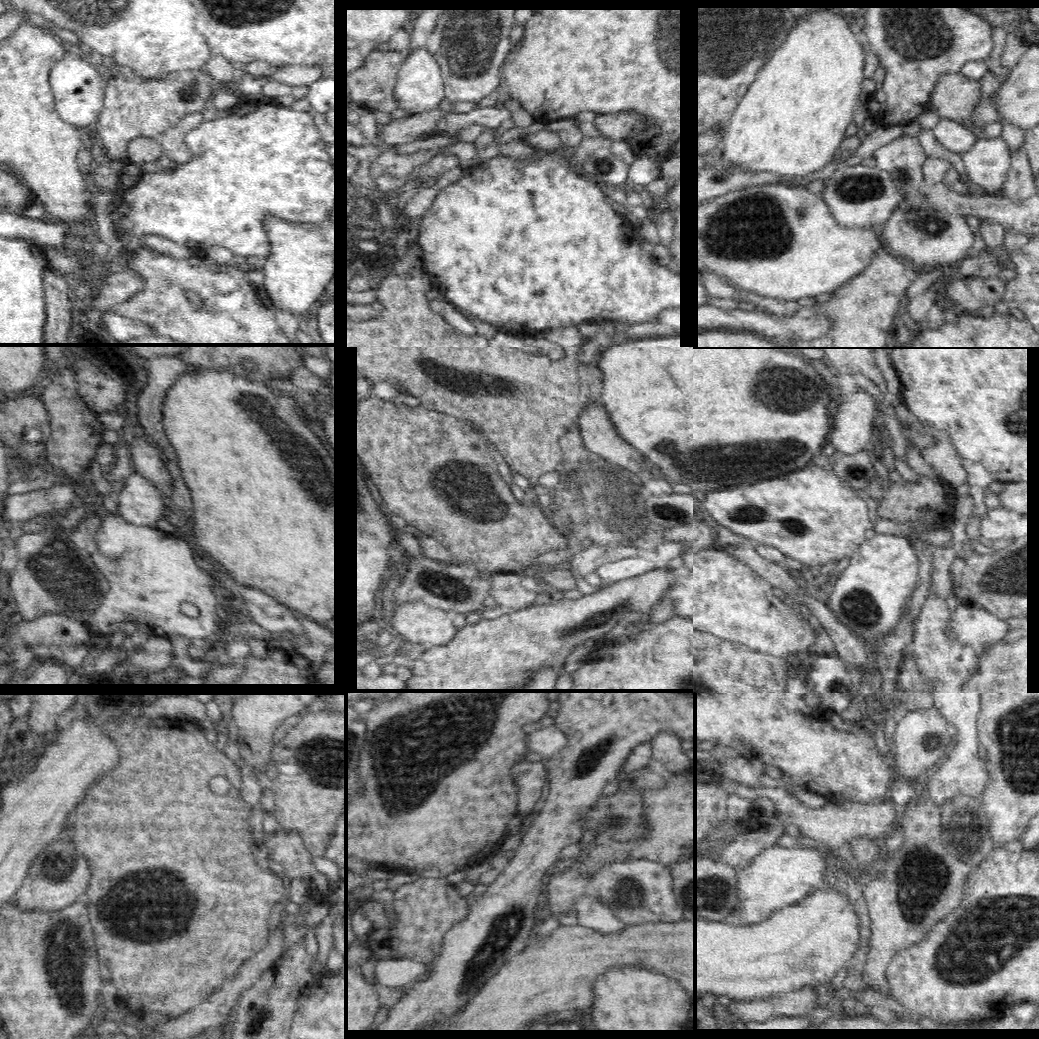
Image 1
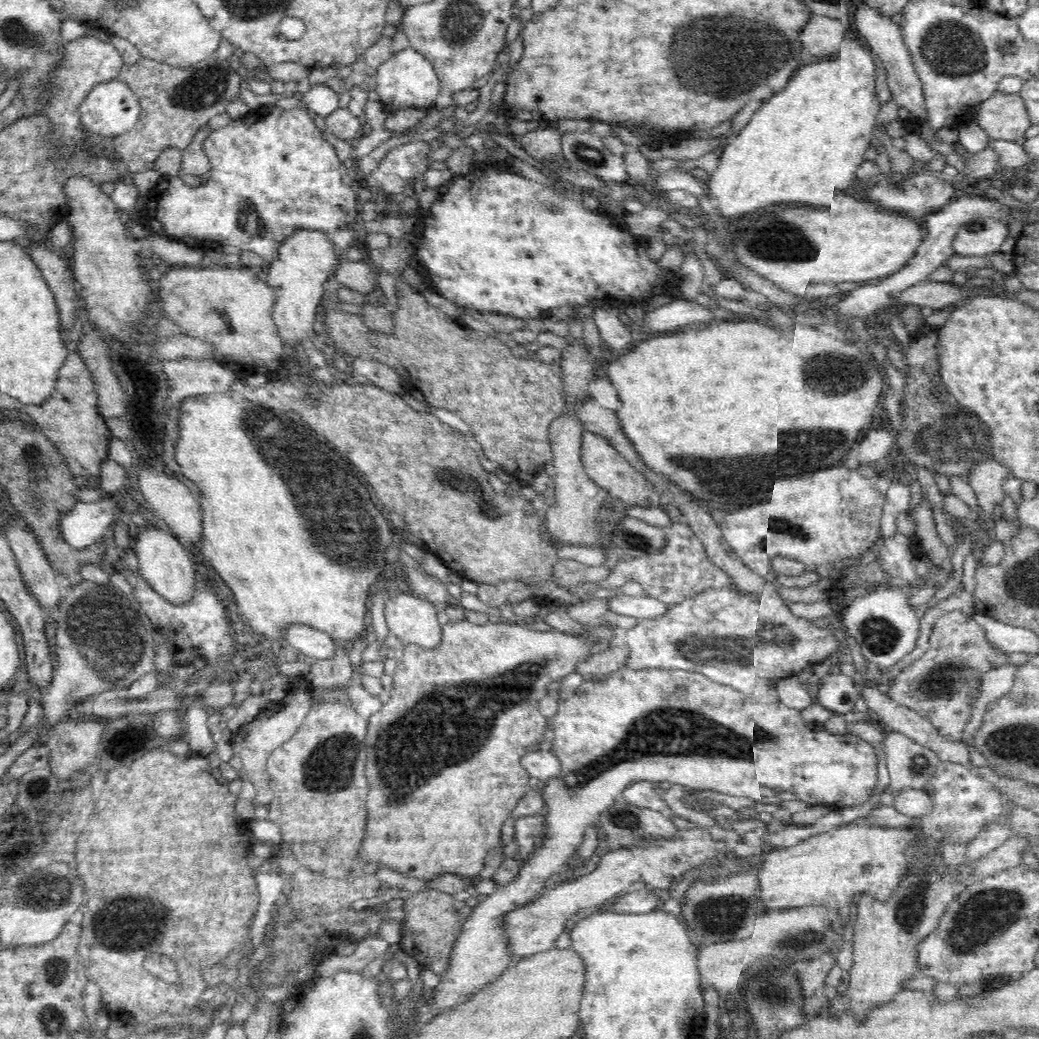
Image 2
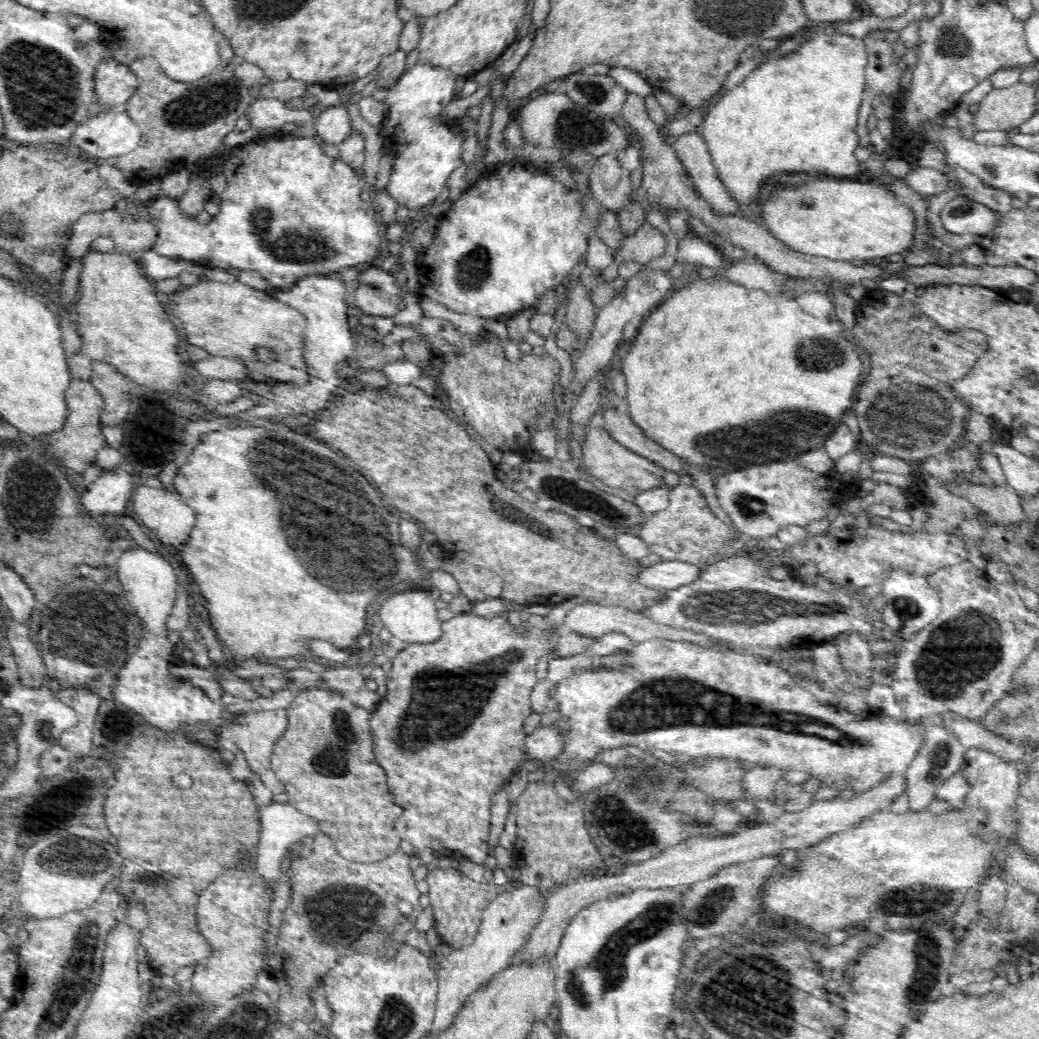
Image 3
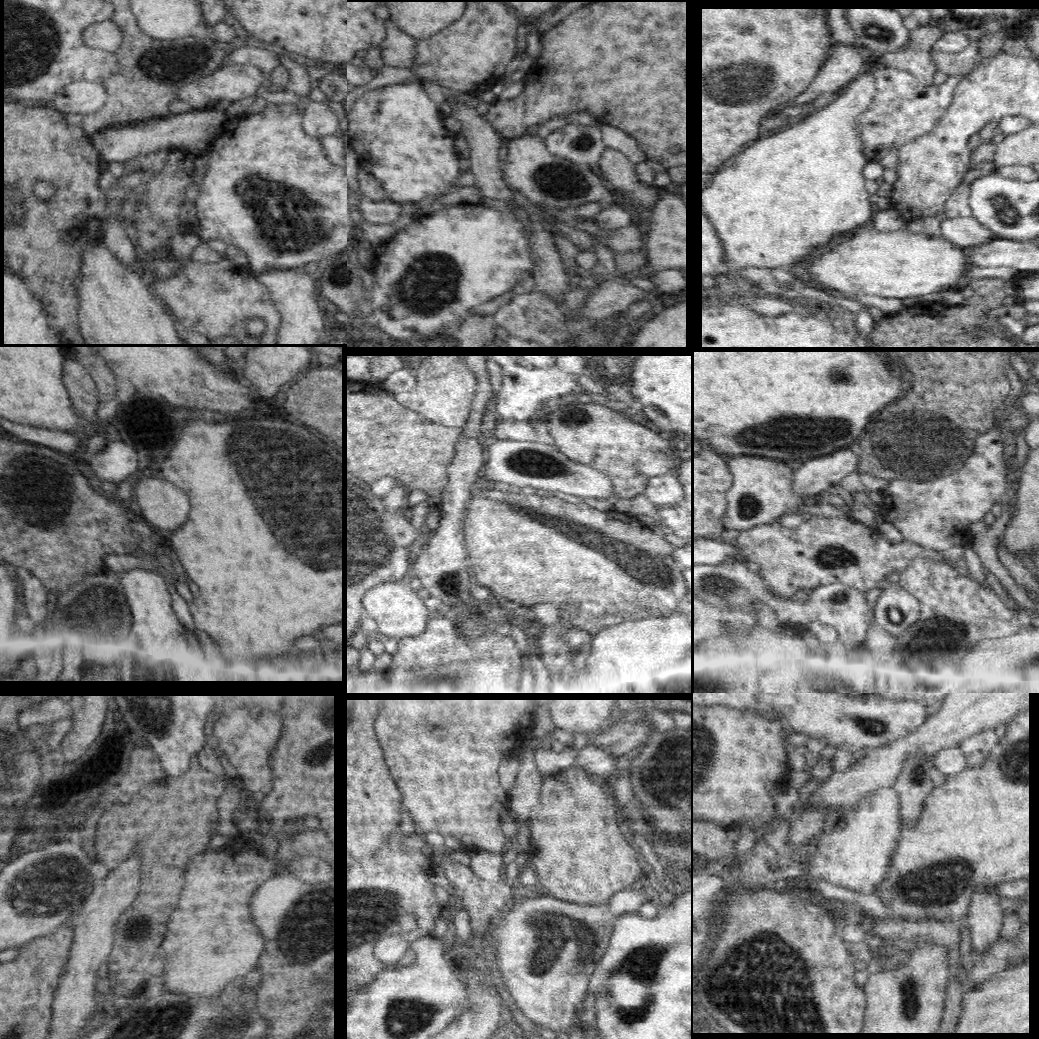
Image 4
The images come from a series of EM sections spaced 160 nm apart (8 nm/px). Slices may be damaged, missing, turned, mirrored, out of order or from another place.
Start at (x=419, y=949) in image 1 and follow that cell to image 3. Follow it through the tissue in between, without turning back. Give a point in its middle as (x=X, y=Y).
(x=458, y=903)

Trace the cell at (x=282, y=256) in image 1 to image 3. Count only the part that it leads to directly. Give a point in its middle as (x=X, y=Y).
(x=321, y=299)

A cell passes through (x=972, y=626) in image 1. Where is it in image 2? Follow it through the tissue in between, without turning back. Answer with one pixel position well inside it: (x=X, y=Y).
(x=1010, y=639)

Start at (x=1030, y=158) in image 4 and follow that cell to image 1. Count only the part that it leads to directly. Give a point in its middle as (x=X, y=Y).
(x=956, y=98)

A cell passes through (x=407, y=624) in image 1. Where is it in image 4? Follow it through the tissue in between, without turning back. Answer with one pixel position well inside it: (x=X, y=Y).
(x=399, y=613)

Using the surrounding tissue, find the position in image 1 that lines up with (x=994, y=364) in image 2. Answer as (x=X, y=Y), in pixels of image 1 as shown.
(x=959, y=369)

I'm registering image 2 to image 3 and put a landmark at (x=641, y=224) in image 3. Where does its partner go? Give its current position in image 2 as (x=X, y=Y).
(x=639, y=261)

